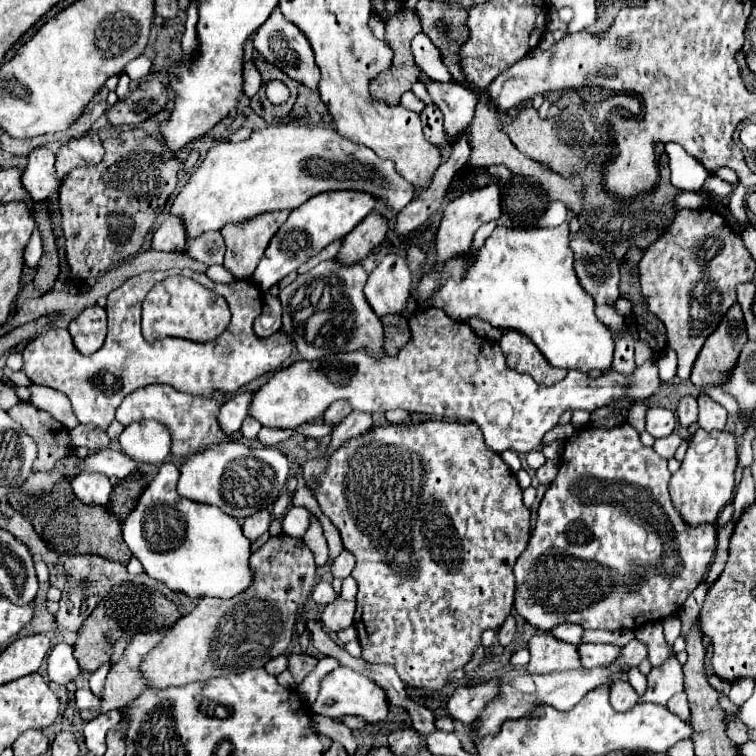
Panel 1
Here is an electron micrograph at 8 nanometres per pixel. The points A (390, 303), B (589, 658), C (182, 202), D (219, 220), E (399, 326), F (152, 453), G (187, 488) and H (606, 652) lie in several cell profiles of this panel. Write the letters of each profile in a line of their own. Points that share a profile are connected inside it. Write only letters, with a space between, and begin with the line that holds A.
A
B H
C D
E
F
G

